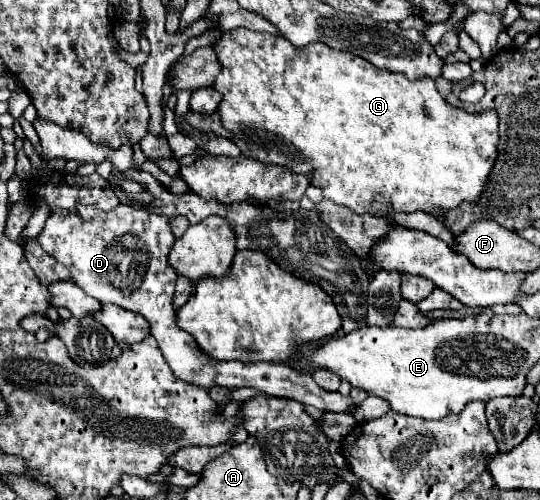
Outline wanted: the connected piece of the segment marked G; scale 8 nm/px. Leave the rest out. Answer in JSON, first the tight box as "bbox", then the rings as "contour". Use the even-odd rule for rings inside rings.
{"bbox":[211,29,497,217],"contour":[[[233,29],[233,31],[221,31],[219,39],[211,45],[217,61],[221,63],[221,73],[213,81],[213,89],[223,95],[223,101],[219,103],[219,117],[221,125],[233,135],[231,141],[241,149],[243,157],[251,157],[255,161],[261,161],[263,165],[281,165],[295,173],[306,175],[313,171],[311,183],[323,191],[327,199],[331,199],[337,205],[345,205],[355,213],[371,213],[379,217],[387,217],[391,213],[399,211],[425,211],[431,215],[439,215],[441,209],[449,211],[455,209],[463,201],[477,201],[477,195],[481,195],[485,187],[485,177],[489,175],[493,167],[493,159],[497,157],[497,113],[485,111],[481,115],[471,115],[461,109],[453,109],[445,103],[445,99],[437,93],[433,79],[417,79],[409,81],[405,75],[393,75],[391,71],[381,71],[367,63],[365,59],[349,53],[349,51],[337,51],[327,47],[325,43],[311,43],[303,49],[295,47],[283,37],[255,33],[249,29]]]}

